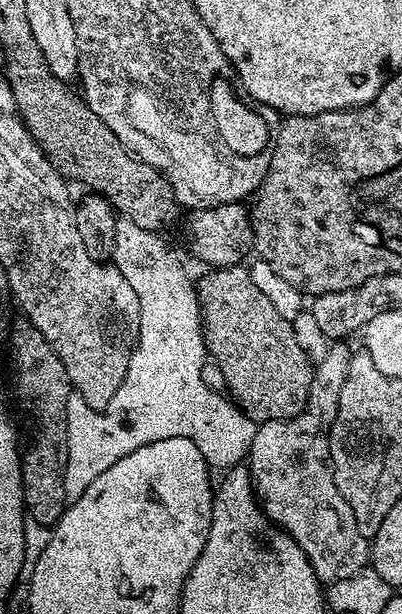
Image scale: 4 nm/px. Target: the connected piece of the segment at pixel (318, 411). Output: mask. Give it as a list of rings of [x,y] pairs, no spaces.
[[[336,342],[328,349],[321,361],[314,364],[312,381],[308,391],[308,401],[304,411],[294,418],[261,424],[257,427],[256,437],[250,453],[250,475],[256,493],[256,499],[264,515],[278,528],[283,528],[288,535],[302,546],[310,566],[316,577],[322,582],[333,582],[350,579],[359,575],[370,564],[370,540],[358,530],[358,522],[354,518],[354,510],[342,498],[332,473],[332,455],[328,435],[332,429],[334,418],[338,414],[338,394],[342,394],[342,382],[346,382],[348,367],[352,361],[352,352],[347,343]]]

